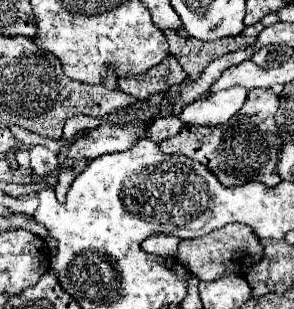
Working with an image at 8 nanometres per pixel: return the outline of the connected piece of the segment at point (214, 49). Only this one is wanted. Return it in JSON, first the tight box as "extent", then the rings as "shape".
{"extent":[164,32,256,80],"shape":[[[164,32],[164,36],[168,40],[170,52],[180,60],[180,64],[186,70],[190,80],[196,80],[212,60],[216,60],[228,52],[248,48],[256,42],[256,38],[250,38],[244,34],[220,38],[214,42],[202,42],[196,38],[182,38],[182,36],[178,36],[178,32]]]}

